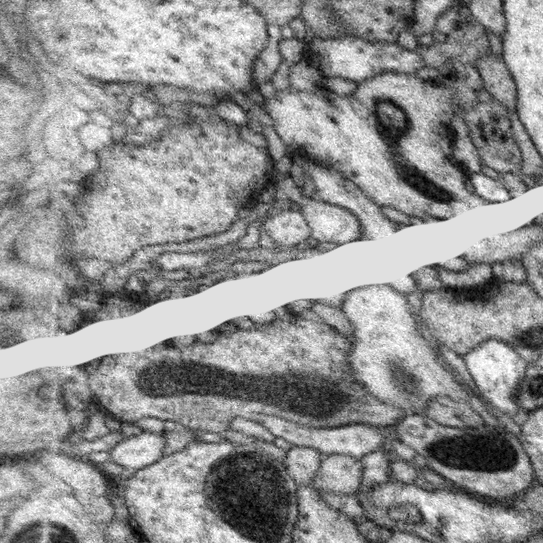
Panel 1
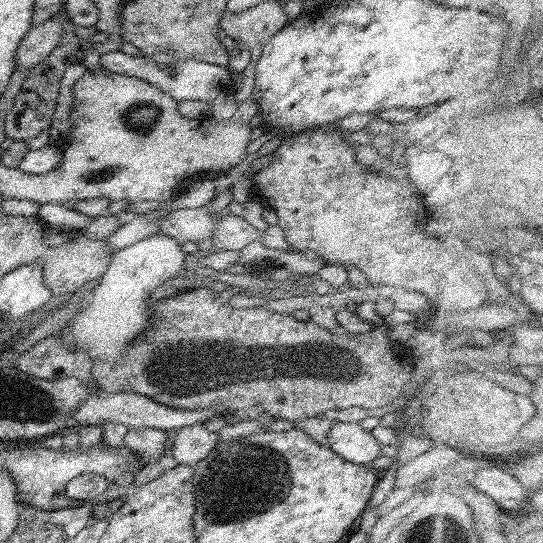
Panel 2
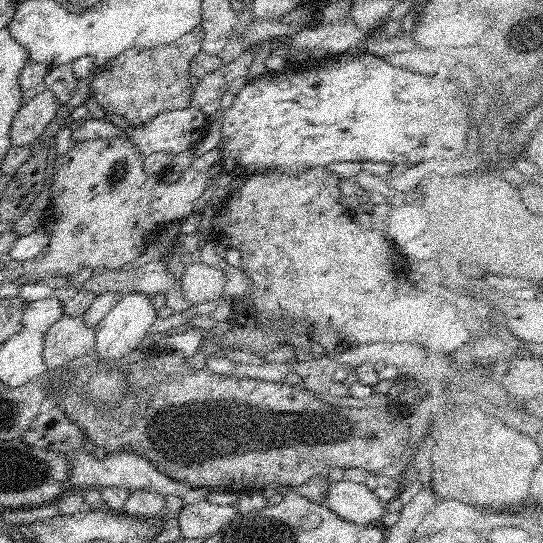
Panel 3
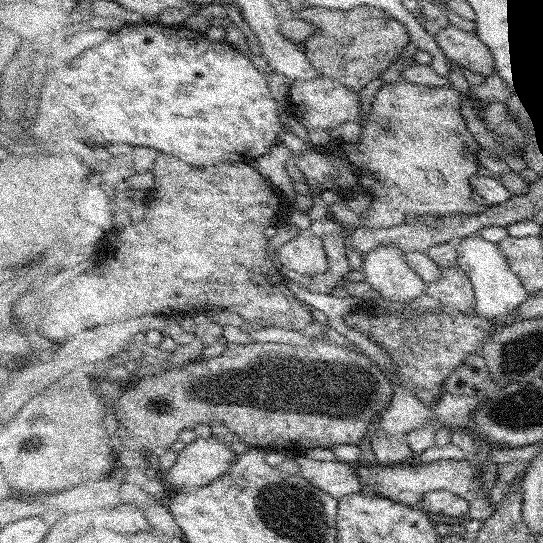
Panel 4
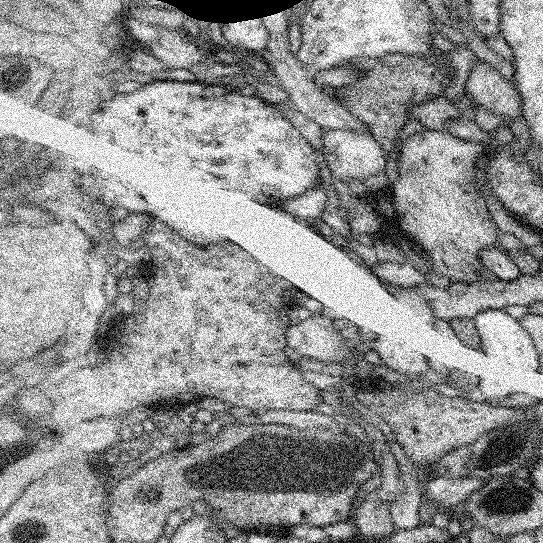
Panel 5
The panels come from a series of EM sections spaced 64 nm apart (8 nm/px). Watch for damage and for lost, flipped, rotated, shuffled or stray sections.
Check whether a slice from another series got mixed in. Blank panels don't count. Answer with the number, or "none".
none

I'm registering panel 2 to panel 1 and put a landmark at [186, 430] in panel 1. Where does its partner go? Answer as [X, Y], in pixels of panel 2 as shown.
[316, 419]

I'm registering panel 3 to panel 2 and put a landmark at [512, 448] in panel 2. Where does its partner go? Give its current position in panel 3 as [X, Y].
[522, 500]

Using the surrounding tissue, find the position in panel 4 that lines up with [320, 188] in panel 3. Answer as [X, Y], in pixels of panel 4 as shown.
[176, 176]

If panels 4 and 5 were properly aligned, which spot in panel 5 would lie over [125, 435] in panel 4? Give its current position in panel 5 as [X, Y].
[118, 525]

